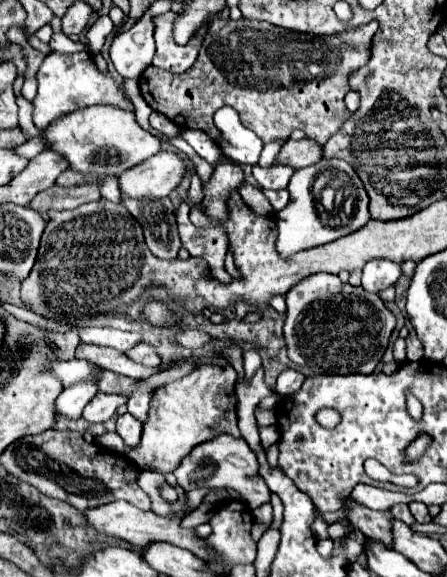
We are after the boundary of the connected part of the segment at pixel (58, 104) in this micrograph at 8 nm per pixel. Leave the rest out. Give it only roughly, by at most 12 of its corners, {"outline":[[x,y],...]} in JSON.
{"outline":[[88,52],[48,54],[36,74],[38,130],[84,106],[132,110]]}

